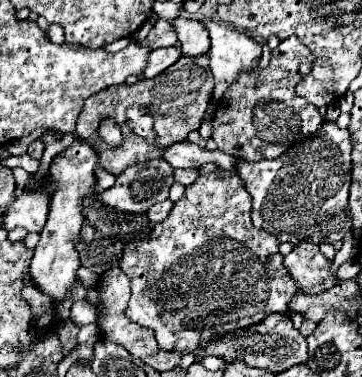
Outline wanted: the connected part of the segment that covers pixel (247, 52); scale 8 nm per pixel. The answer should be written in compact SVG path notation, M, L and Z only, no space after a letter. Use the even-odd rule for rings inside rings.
M205 21L205 27L209 29L211 37L211 71L215 77L215 91L213 99L219 101L229 85L237 81L239 75L247 73L251 67L255 67L261 59L261 45L247 37L245 33L239 33L237 29Z

